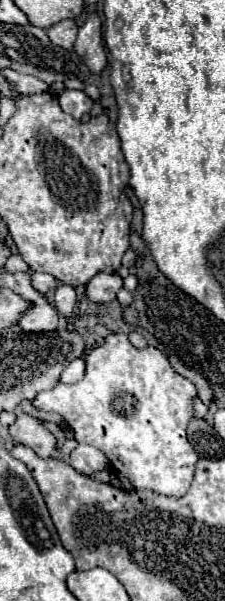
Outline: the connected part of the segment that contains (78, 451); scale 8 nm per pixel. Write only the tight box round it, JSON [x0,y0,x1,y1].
[70,445,108,475]

